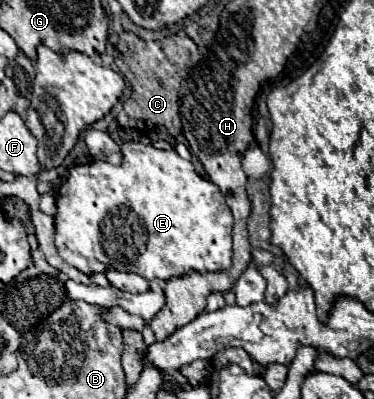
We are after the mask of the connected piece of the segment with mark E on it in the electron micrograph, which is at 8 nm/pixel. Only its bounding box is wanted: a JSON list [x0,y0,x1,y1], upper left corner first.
[54,141,234,281]

